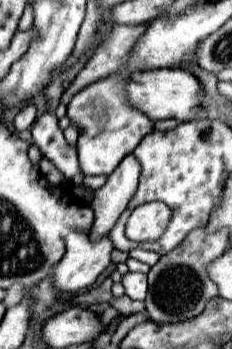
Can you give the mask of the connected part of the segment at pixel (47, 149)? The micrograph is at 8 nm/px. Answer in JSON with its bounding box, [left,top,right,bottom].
[31,113,85,185]

